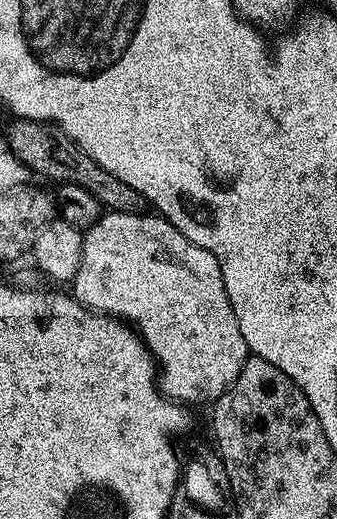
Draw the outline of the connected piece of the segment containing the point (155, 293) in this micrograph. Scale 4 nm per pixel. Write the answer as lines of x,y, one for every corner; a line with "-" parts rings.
112,211
102,212
101,217
91,228
84,230
83,251
79,271
73,276
71,282
71,296
74,301
94,313
103,313
107,317
116,317
130,325
141,334
142,341
149,348
149,354
153,356
159,370
159,388
171,401
176,401
186,407
193,405
205,405
216,402
235,383
243,363
250,357
249,348
243,339
243,331
239,331
239,323
235,319
235,311
231,311
231,299
227,299
227,287
223,287
223,271
221,264
203,247
191,243
187,235
179,232
169,221
160,215
145,217
144,212
139,213
115,213

